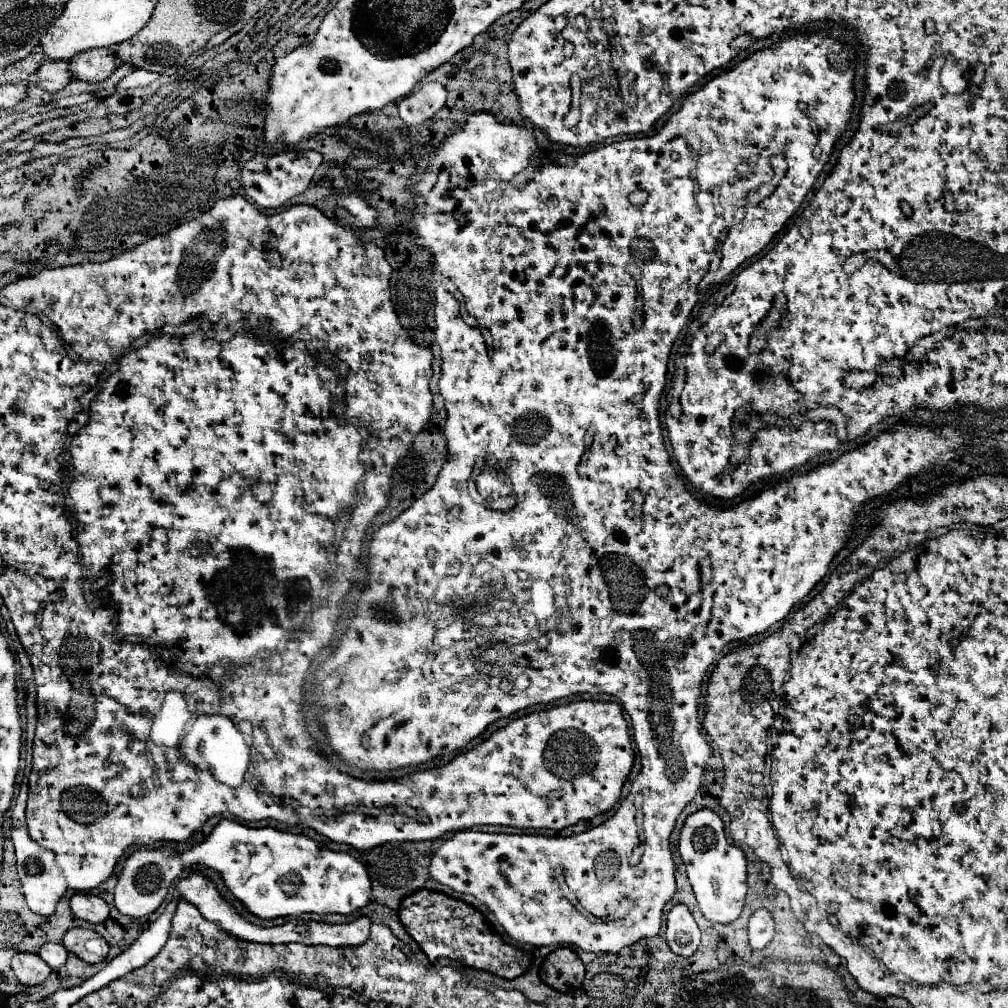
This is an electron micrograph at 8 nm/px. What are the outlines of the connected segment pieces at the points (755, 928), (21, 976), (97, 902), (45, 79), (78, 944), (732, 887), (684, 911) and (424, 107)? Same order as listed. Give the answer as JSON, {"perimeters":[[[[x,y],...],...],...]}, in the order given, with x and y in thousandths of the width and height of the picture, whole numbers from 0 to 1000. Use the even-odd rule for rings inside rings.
{"perimeters":[[[[750,902],[742,916],[742,932],[746,941],[758,941],[768,930],[768,914],[762,902]]],[[[16,945],[16,949],[12,949],[12,961],[18,973],[24,977],[40,977],[52,965],[48,955],[36,945]]],[[[75,886],[69,892],[69,900],[77,912],[83,912],[91,918],[103,916],[107,912],[107,898],[103,892],[93,890],[93,888],[83,888]]],[[[46,61],[36,70],[36,84],[48,92],[63,88],[71,80],[67,61]]],[[[73,920],[65,924],[65,928],[62,930],[62,938],[85,955],[99,955],[107,949],[105,932],[91,922]]],[[[692,803],[683,809],[675,824],[673,844],[681,858],[681,866],[696,908],[708,916],[726,916],[732,912],[740,890],[740,848],[730,838],[722,836],[718,816],[712,807],[706,803]]],[[[673,896],[665,902],[661,934],[663,934],[663,939],[671,947],[677,947],[677,949],[685,949],[692,941],[694,924],[692,924],[692,918],[681,898]]],[[[421,82],[405,96],[397,98],[395,110],[403,124],[417,124],[431,116],[442,102],[442,86],[438,82]]]]}

